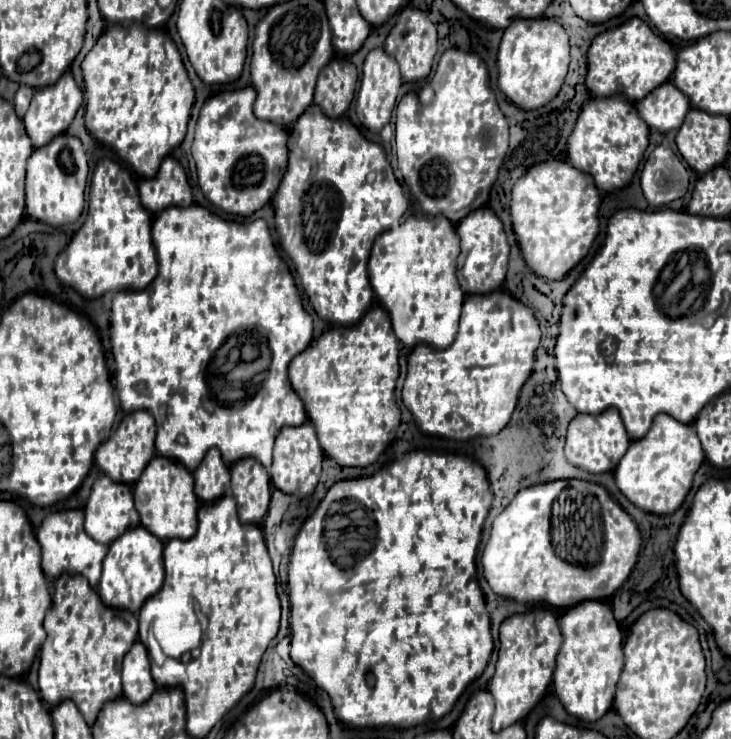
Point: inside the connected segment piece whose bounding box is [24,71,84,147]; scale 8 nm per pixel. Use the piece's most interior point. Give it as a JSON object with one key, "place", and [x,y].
{"place":[52,109]}

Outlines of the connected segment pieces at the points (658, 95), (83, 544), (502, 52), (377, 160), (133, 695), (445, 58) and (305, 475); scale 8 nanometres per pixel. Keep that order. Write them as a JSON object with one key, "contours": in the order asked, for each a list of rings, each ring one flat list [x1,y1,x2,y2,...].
{"contours":[[[666,81,640,99,636,109,648,127,666,133,682,125,684,115,690,109,690,99,678,87,674,87,672,81]],[[70,509,70,511,56,511,50,513,42,525,36,531,36,539,42,547,42,569,50,577,58,577,60,573,80,573,84,575,92,587,98,585,100,573,102,573,102,561,108,553,108,545,94,541,84,531,84,513,82,509]],[[548,17,516,19,504,29,498,49,498,87,520,109,536,109,560,91,570,63,570,45,564,27]],[[312,103,294,121,288,151,290,157,286,173,276,195,272,197,280,245,294,261,296,273,318,317,330,323,354,325,368,311,374,299,374,291,368,281,368,257,372,243,380,233,384,233,384,229,390,229,400,221,408,209,408,199,394,177,384,149,378,143,368,141,346,117,326,117,316,103]],[[136,641,122,661,122,687,124,697,132,703,144,703,154,691,156,683,150,673,150,657,146,647]],[[456,47,446,49,438,61,436,73,428,79,426,85,434,91,434,97,428,105,420,103,414,89,408,91,396,105,398,169,426,215,442,213,452,223,458,223,470,211,488,203,490,187,496,181,508,151,508,123,496,103,494,91,490,89,490,73,486,63,476,53,466,53]],[[310,421,298,427,282,427,274,441,274,461,270,465,270,477,274,487,284,493,310,495,316,489,316,483,320,479,322,459,324,459,324,453,316,439,316,429]]]}

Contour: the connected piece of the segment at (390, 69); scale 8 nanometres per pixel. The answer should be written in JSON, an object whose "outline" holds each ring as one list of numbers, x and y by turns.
{"outline":[[380,47,372,49,366,55,366,61,364,61,360,91,358,91,358,99,356,99,356,113,358,113,358,119,360,119,360,123,364,127,378,133,390,121,390,113,392,113,394,105,396,105,400,85,402,85,402,75,400,75,400,69,398,69,394,57,388,55]]}

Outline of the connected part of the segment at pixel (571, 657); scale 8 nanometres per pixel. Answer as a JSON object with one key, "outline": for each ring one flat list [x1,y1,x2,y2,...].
{"outline":[[582,601,560,615,564,643,556,657,554,691,570,715,584,721,600,719,612,705,616,683,624,665,622,631,608,601]]}

